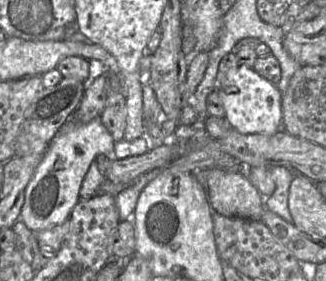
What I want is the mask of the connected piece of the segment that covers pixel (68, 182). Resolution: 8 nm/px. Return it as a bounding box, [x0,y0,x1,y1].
[21,116,115,232]

